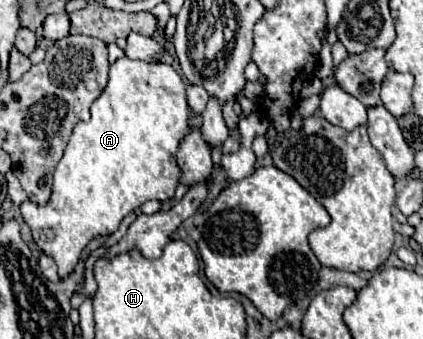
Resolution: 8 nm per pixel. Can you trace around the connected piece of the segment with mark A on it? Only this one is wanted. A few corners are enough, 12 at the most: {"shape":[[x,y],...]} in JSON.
{"shape":[[119,58],[45,206],[21,204],[69,278],[85,246],[167,204],[189,132],[169,64]]}

